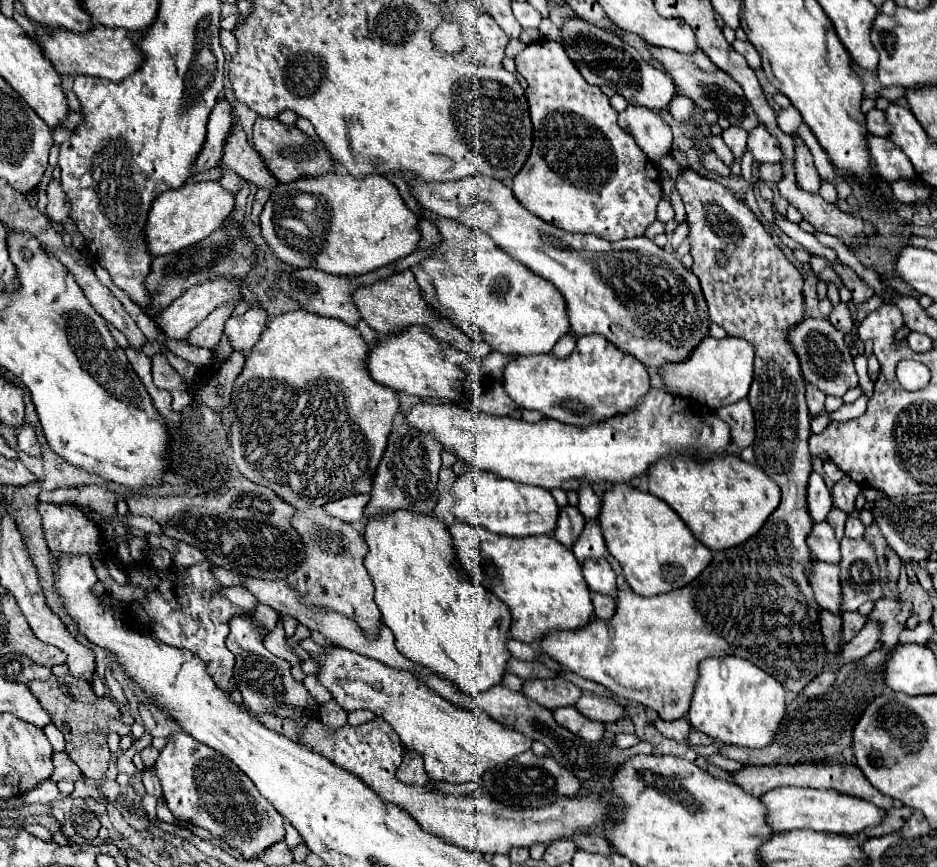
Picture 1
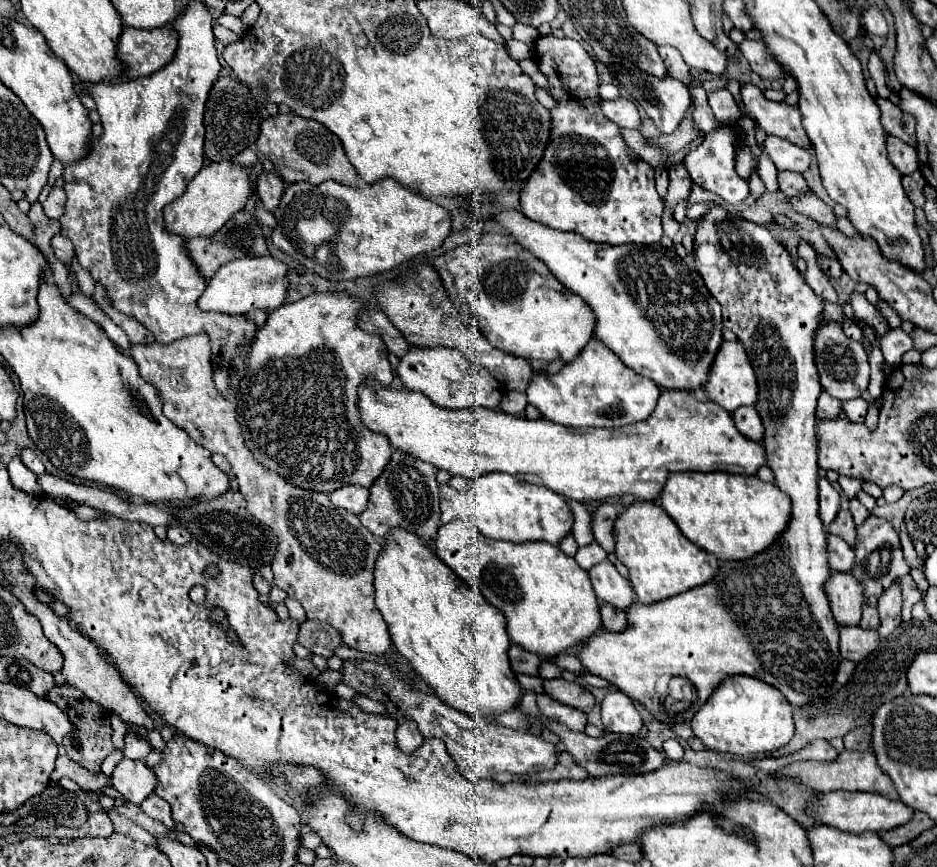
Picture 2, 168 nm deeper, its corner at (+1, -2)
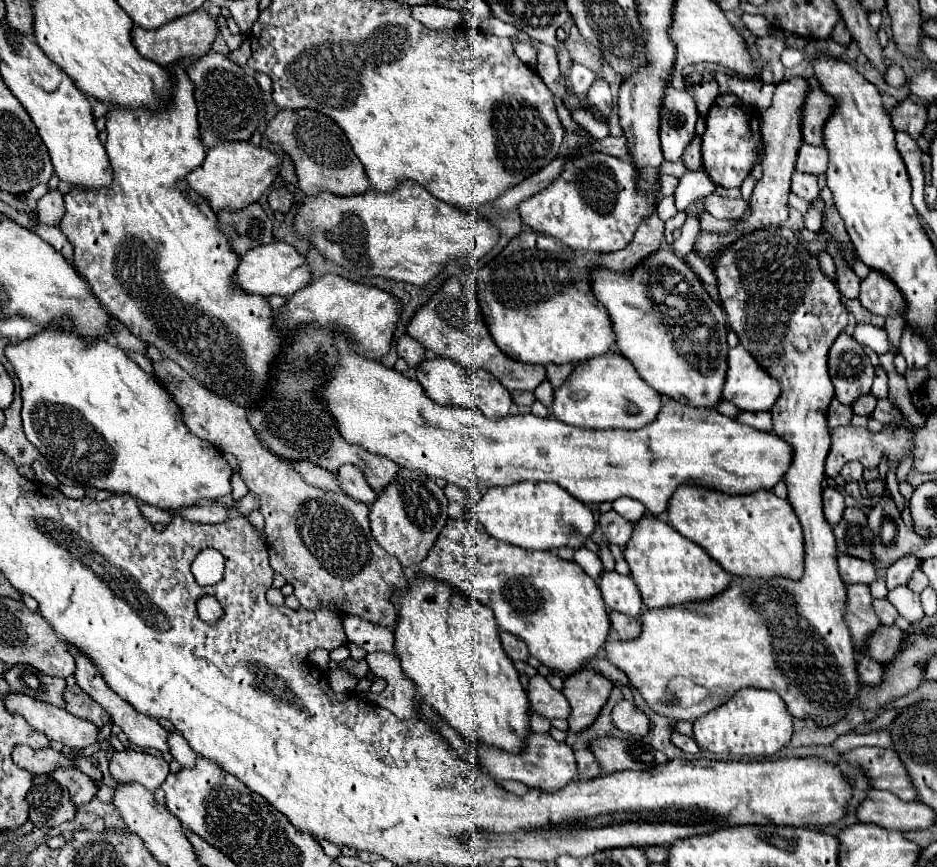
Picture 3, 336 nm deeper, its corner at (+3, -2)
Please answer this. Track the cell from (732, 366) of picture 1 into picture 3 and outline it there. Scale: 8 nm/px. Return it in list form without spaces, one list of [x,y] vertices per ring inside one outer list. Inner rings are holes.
[[[741,344],[729,350],[723,386],[725,400],[733,402],[739,410],[771,410],[779,392],[779,384],[761,370]]]

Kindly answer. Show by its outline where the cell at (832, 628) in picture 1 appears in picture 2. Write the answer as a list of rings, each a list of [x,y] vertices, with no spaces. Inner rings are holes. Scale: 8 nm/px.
[[[841,626],[841,658],[861,662],[867,654],[879,648],[879,632],[865,630],[861,626]]]

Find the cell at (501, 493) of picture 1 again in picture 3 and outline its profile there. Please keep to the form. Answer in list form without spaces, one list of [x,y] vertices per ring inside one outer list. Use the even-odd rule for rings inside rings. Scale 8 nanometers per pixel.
[[[519,482],[505,488],[489,488],[469,510],[493,538],[527,550],[553,550],[561,546],[581,548],[595,530],[593,512],[571,494],[565,494],[561,486],[553,486],[553,482]]]

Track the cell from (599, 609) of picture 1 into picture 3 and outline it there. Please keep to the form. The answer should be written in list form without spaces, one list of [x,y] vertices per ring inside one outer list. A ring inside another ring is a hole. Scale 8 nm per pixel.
[[[609,612],[609,618],[611,618],[613,630],[619,634],[621,640],[633,640],[641,630],[639,618],[631,618],[621,612]]]

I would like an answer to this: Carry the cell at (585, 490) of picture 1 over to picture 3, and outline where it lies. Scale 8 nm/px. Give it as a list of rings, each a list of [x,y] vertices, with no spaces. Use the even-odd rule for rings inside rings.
[[[609,510],[609,512],[599,516],[599,528],[601,528],[601,532],[609,544],[623,548],[627,544],[627,540],[631,538],[633,522],[625,520],[615,510]]]

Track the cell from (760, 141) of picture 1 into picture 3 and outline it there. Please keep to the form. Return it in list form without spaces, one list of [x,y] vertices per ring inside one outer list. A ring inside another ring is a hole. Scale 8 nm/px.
[[[801,144],[801,150],[797,154],[797,170],[807,174],[823,174],[827,168],[827,150]]]

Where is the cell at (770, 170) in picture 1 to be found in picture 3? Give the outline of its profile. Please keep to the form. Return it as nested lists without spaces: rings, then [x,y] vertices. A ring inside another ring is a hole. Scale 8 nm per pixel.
[[[793,172],[793,182],[791,182],[791,192],[797,194],[799,198],[811,202],[819,196],[819,188],[817,188],[817,178],[813,174],[803,174],[803,172]]]

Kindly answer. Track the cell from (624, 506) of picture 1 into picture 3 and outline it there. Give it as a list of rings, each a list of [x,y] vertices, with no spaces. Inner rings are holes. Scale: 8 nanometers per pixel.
[[[653,514],[641,516],[637,530],[633,530],[629,546],[625,546],[623,550],[623,556],[647,608],[663,608],[711,598],[719,590],[723,592],[731,582],[731,574],[723,570],[701,546],[687,540],[675,528]]]

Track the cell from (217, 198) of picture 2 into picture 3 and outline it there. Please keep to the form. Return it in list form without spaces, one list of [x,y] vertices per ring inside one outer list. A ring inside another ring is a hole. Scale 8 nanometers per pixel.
[[[225,142],[207,150],[205,162],[193,170],[185,180],[189,190],[195,190],[209,208],[219,214],[221,210],[241,210],[257,202],[277,176],[281,160],[263,148],[251,146],[251,142]]]

